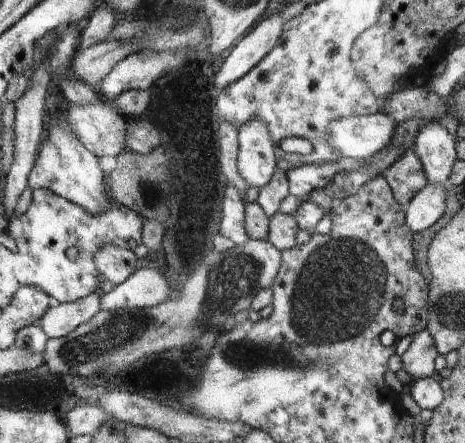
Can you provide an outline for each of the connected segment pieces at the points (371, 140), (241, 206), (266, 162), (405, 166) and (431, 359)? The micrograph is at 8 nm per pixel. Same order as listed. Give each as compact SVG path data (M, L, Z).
M382 112L342 118L328 126L328 140L340 156L362 160L390 144L396 125Z
M227 181L222 200L222 222L220 222L220 235L230 239L234 245L242 246L246 240L250 240L246 234L244 224L245 203L230 181Z
M254 118L238 129L239 151L237 154L238 174L248 186L264 188L276 168L276 156L268 126Z
M413 150L406 151L396 162L384 171L394 198L404 210L407 204L427 184L420 158Z
M427 329L413 335L412 343L401 356L403 369L413 381L433 377L437 374L435 360L439 355L434 338Z

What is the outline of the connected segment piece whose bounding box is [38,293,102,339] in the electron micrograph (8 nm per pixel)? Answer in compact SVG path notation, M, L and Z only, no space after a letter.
M92 293L83 299L68 303L53 303L38 324L49 339L66 336L77 326L87 323L102 310L102 295Z

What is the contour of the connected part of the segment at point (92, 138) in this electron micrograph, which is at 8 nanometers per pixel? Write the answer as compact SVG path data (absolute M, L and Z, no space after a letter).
M73 102L66 108L72 132L98 158L118 156L124 150L126 122L122 115L112 102L88 105Z

